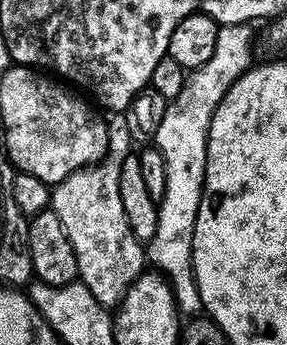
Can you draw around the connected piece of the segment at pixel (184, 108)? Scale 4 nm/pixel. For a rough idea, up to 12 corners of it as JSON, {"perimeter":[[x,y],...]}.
{"perimeter":[[246,22],[219,27],[153,139],[165,196],[145,258],[183,316],[204,313],[193,272],[209,124],[253,65]]}

